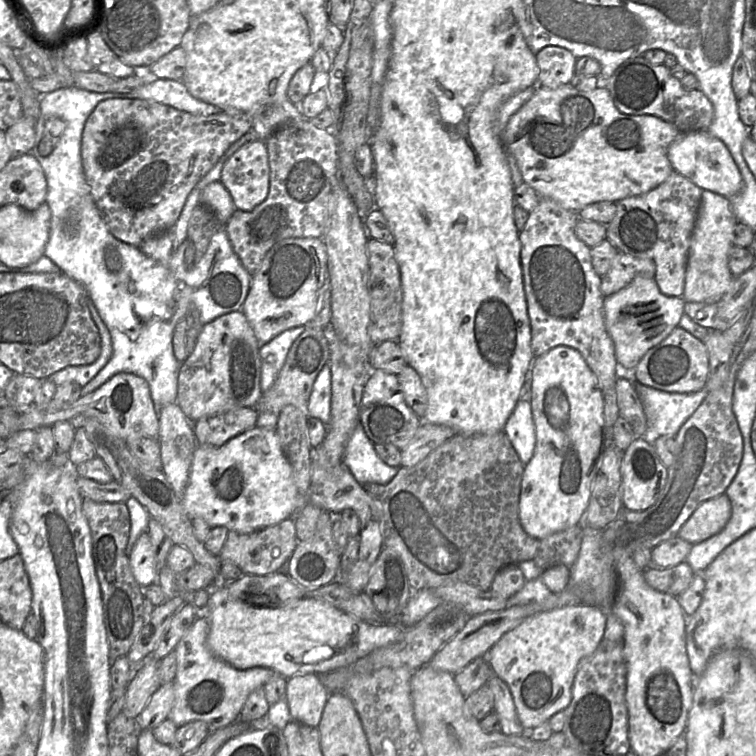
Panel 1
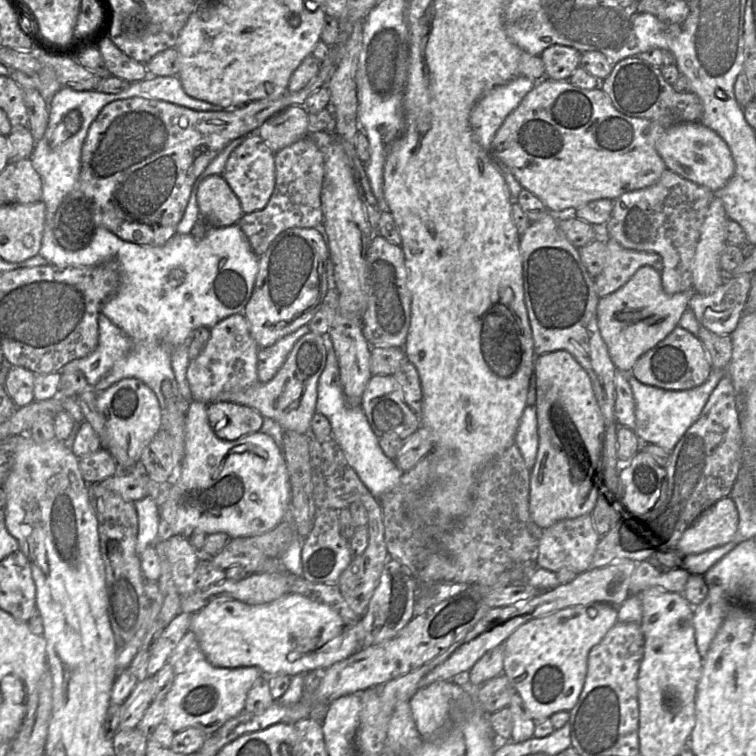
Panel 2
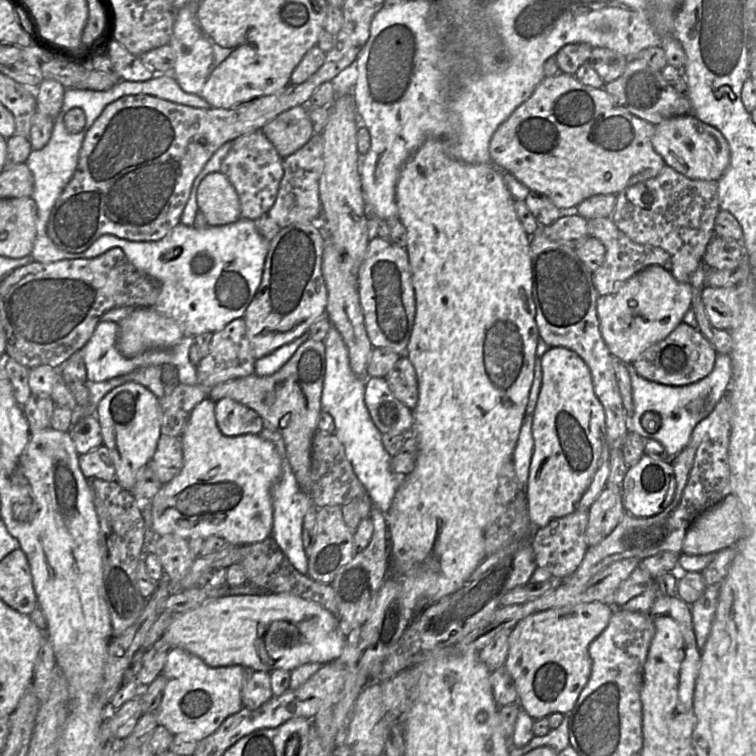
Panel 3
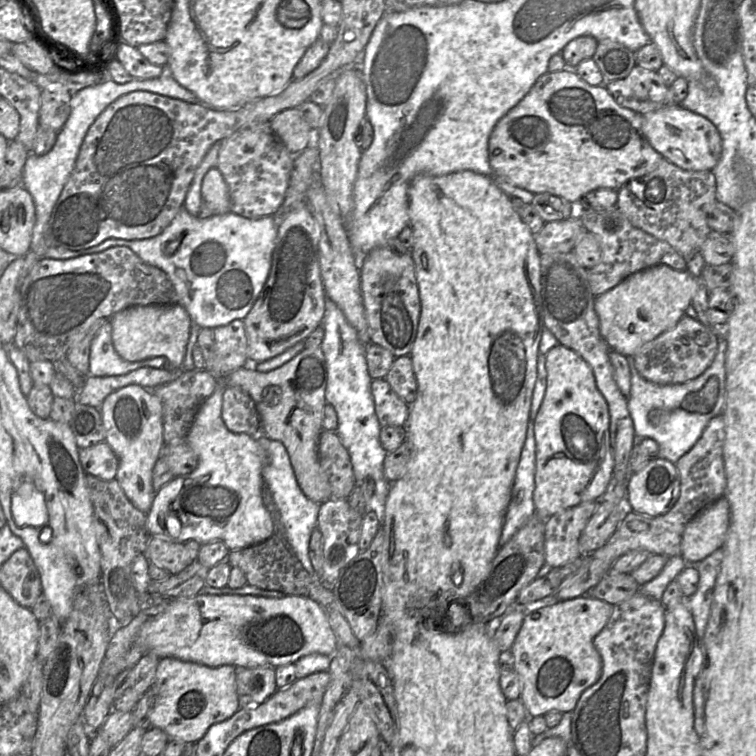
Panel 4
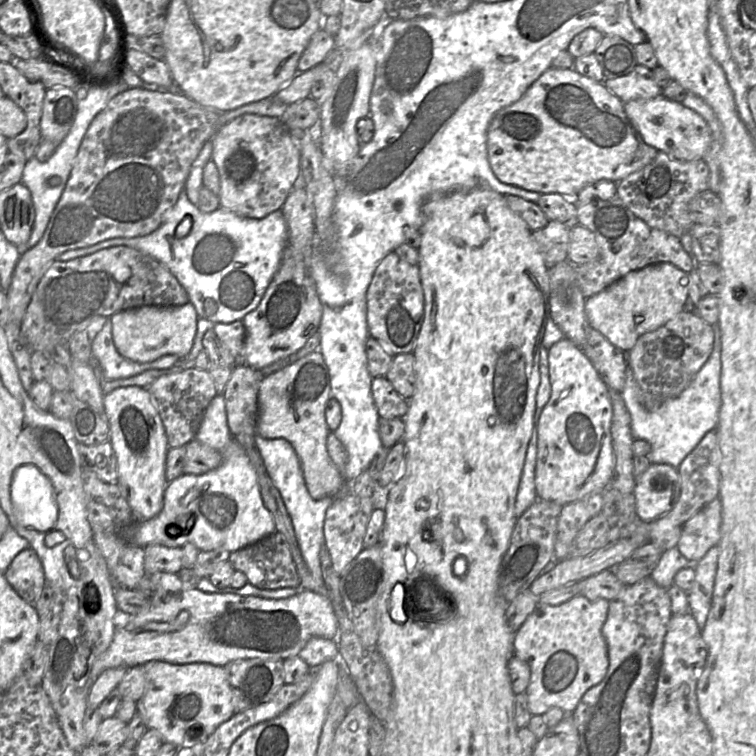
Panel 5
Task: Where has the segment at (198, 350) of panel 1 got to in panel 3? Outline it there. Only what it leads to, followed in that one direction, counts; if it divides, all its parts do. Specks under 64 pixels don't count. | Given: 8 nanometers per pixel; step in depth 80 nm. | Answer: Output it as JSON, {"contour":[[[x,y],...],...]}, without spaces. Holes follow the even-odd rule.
{"contour":[[[243,318],[234,319],[222,330],[213,333],[208,355],[196,366],[197,384],[212,389],[226,381],[249,376],[255,373],[255,361],[247,338],[245,321]]]}

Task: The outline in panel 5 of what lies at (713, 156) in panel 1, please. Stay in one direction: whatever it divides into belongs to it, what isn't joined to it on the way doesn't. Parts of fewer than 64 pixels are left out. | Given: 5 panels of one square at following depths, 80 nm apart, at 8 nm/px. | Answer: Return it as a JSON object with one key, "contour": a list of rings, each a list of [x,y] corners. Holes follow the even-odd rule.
{"contour":[[[665,96],[636,99],[624,103],[625,112],[646,144],[681,161],[703,159],[712,142],[712,134],[705,119],[682,103]]]}

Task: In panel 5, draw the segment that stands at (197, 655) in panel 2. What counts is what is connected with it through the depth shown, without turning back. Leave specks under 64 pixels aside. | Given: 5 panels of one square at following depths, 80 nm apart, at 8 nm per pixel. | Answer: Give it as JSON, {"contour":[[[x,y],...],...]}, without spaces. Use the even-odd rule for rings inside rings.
{"contour":[[[149,661],[143,666],[146,674],[146,688],[142,698],[137,701],[137,712],[147,729],[160,732],[164,742],[178,747],[188,743],[204,743],[218,726],[235,714],[225,667],[208,663],[171,664],[164,661]]]}

